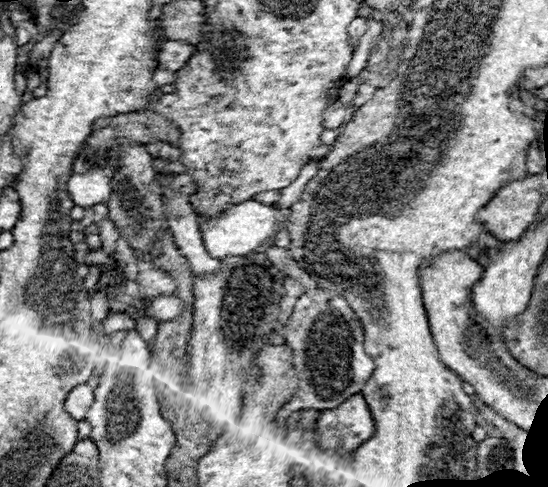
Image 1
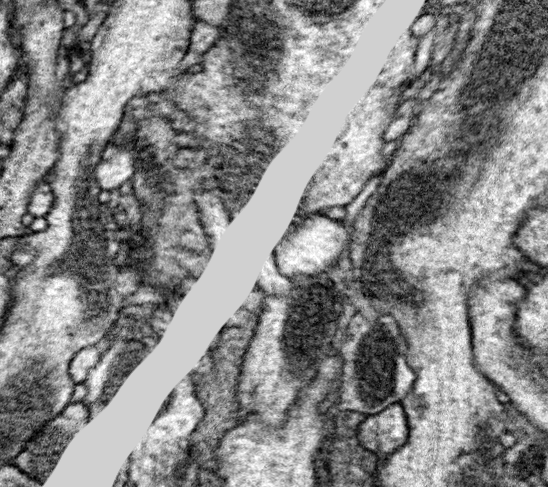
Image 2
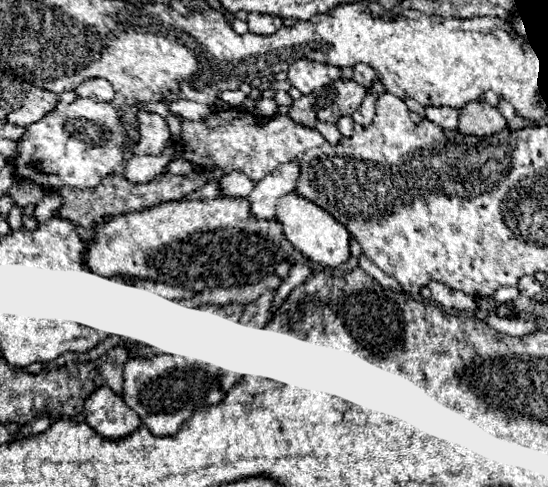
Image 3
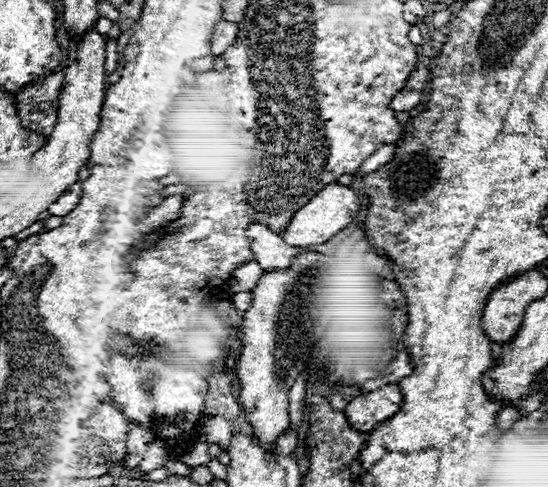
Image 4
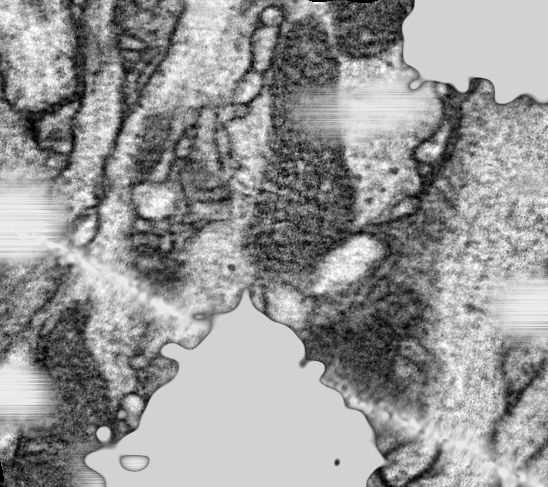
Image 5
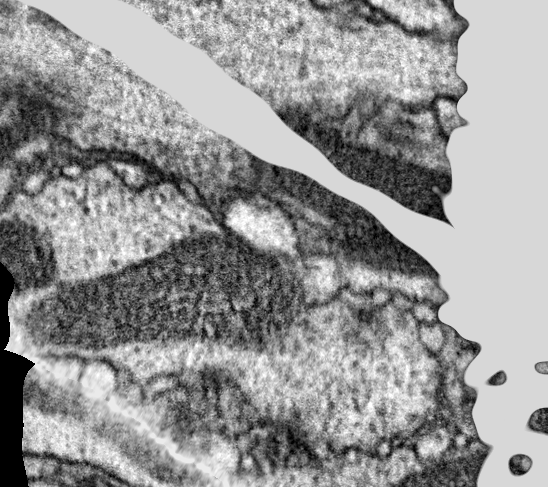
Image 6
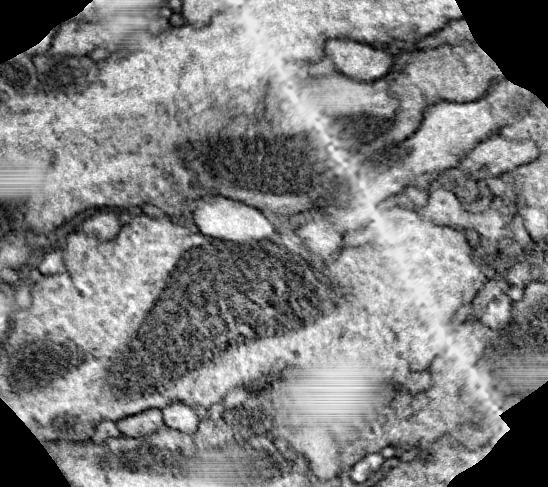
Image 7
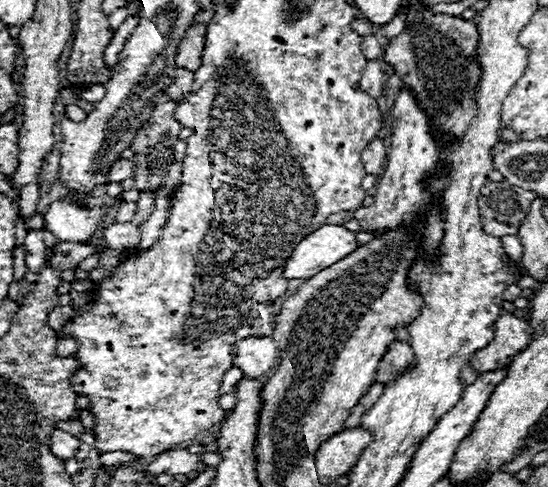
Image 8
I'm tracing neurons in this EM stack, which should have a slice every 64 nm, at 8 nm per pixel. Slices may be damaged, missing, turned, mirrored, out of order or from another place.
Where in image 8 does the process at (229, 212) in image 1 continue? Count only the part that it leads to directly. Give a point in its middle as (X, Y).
(331, 242)

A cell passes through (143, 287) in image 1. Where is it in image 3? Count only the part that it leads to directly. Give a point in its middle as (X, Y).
(235, 184)

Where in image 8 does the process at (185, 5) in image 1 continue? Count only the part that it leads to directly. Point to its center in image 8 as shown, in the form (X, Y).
(190, 55)

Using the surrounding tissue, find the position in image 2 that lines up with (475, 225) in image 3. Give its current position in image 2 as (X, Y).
(315, 55)

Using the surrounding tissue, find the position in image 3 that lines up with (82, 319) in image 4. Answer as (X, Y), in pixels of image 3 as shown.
(152, 75)

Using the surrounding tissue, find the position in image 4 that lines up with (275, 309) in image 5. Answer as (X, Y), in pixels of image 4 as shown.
(263, 257)

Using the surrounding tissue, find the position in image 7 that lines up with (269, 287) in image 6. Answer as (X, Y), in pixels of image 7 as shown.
(276, 272)

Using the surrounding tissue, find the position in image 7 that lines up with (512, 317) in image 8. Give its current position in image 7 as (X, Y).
(185, 10)

